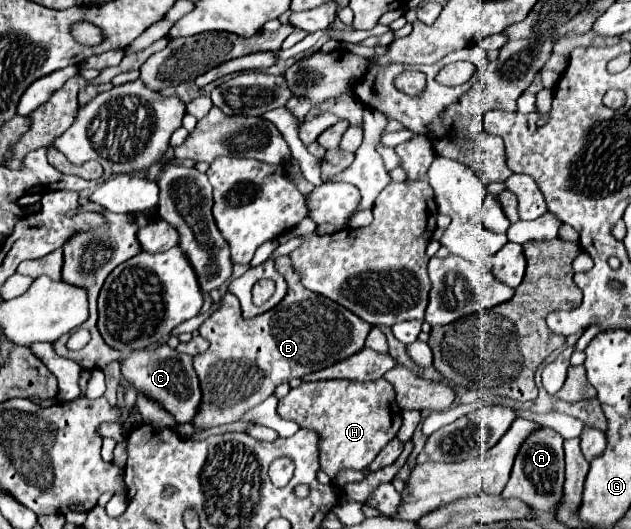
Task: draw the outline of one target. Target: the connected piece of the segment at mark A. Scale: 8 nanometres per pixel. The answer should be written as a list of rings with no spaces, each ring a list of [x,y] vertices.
[[[537,430],[531,434],[521,446],[511,478],[501,492],[501,498],[519,498],[527,506],[535,510],[557,512],[563,500],[563,484],[565,484],[565,460],[563,460],[563,436],[555,430]]]

